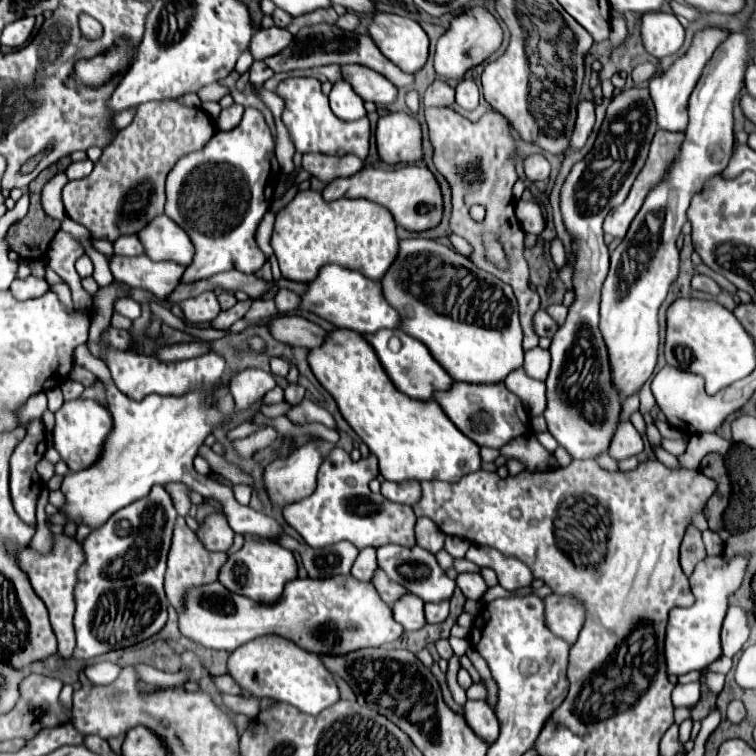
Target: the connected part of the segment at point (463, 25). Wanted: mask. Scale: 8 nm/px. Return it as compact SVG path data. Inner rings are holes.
M483 7L467 9L465 13L457 15L451 21L451 27L447 29L447 33L439 37L437 47L435 47L435 59L433 59L435 71L443 79L461 81L471 67L483 63L493 51L499 49L501 39L503 39L503 31L501 31L497 19L487 9L483 9Z

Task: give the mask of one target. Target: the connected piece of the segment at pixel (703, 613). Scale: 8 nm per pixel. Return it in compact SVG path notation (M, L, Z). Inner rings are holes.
M737 555L731 561L725 561L723 557L707 557L695 567L693 575L689 577L695 603L691 607L675 607L669 613L665 637L665 657L669 673L683 675L689 671L701 671L721 657L721 623L729 605L729 595L739 589L741 579L745 575L745 559L745 555Z

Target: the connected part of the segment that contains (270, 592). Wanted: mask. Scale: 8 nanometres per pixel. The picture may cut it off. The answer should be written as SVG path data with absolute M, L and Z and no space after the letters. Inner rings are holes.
M247 537L245 545L237 553L233 553L219 571L219 581L229 591L245 595L259 603L277 601L283 593L285 583L295 577L297 577L297 563L293 553L281 547L279 543L273 543L269 539L255 539L255 537Z

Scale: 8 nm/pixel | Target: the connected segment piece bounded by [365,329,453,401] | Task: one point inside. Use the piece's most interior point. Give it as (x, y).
(412, 369)

